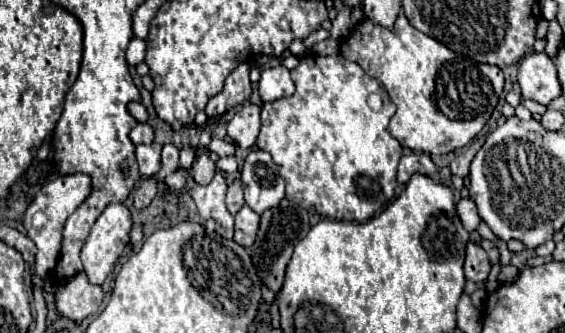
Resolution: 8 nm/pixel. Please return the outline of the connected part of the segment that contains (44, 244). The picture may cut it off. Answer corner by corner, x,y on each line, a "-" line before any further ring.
67,174
59,176
55,182
49,182
41,188
41,192
35,196
31,206
25,212
23,226
27,228
29,238
37,244
37,260
35,260
35,274
37,278
47,278
49,272
57,264
57,256
61,250
61,232
67,222
67,218
85,202
85,198
91,194
93,184
91,176
87,174

